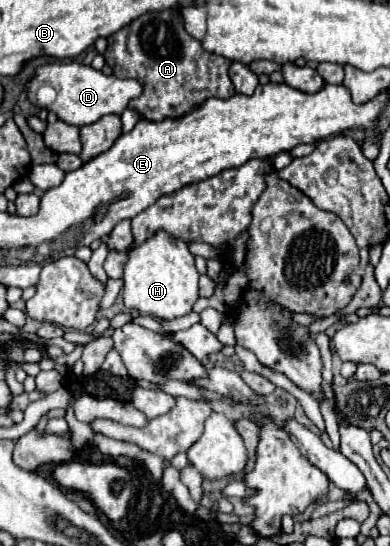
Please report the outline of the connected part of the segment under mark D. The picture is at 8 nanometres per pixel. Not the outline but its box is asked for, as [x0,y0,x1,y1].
[29,61,143,125]

